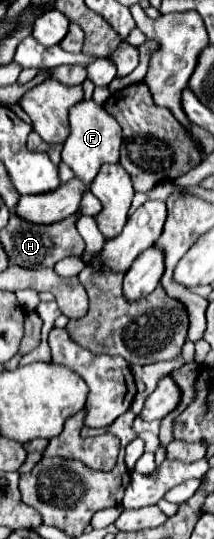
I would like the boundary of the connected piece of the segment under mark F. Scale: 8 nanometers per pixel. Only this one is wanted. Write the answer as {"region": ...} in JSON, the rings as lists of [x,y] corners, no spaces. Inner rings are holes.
{"region":[[[83,99],[69,109],[71,133],[63,145],[63,161],[75,171],[75,177],[83,183],[91,183],[103,163],[117,163],[121,149],[121,127],[113,115],[109,115],[93,99]]]}

